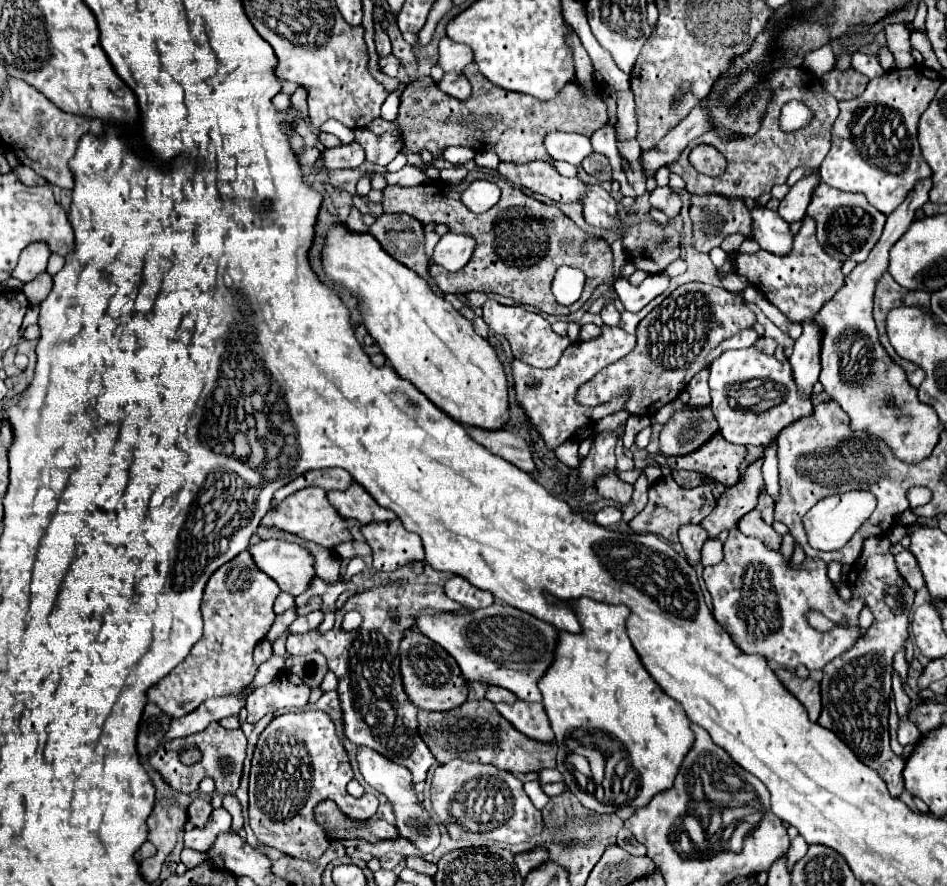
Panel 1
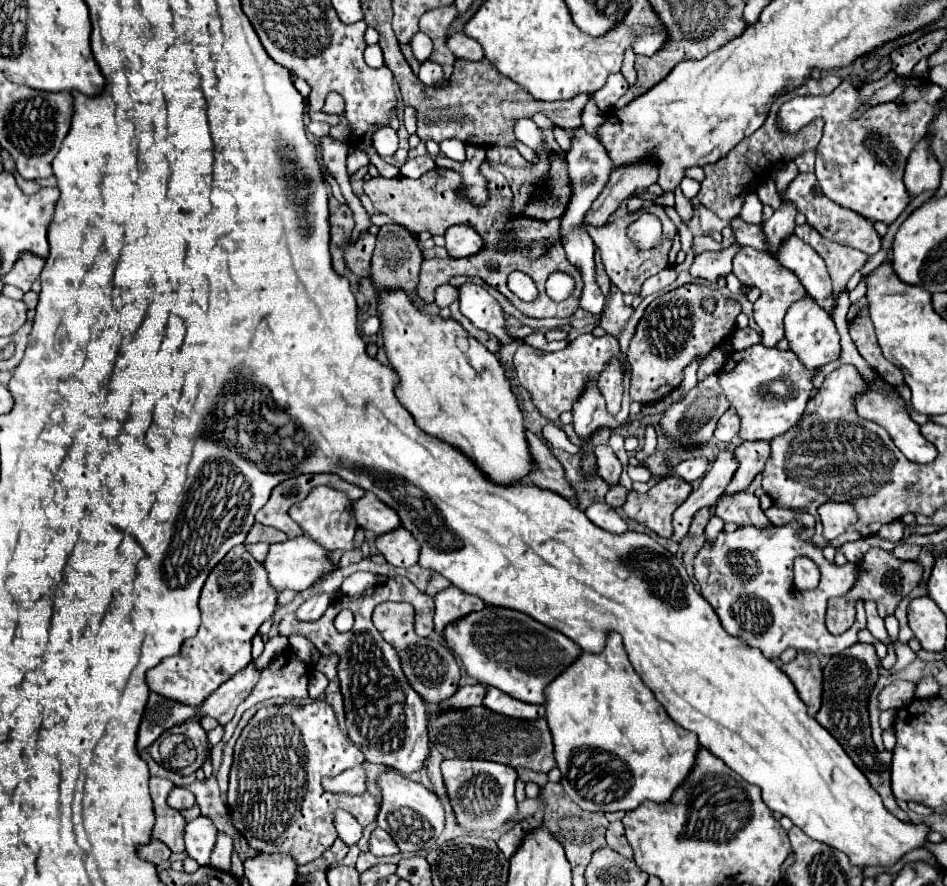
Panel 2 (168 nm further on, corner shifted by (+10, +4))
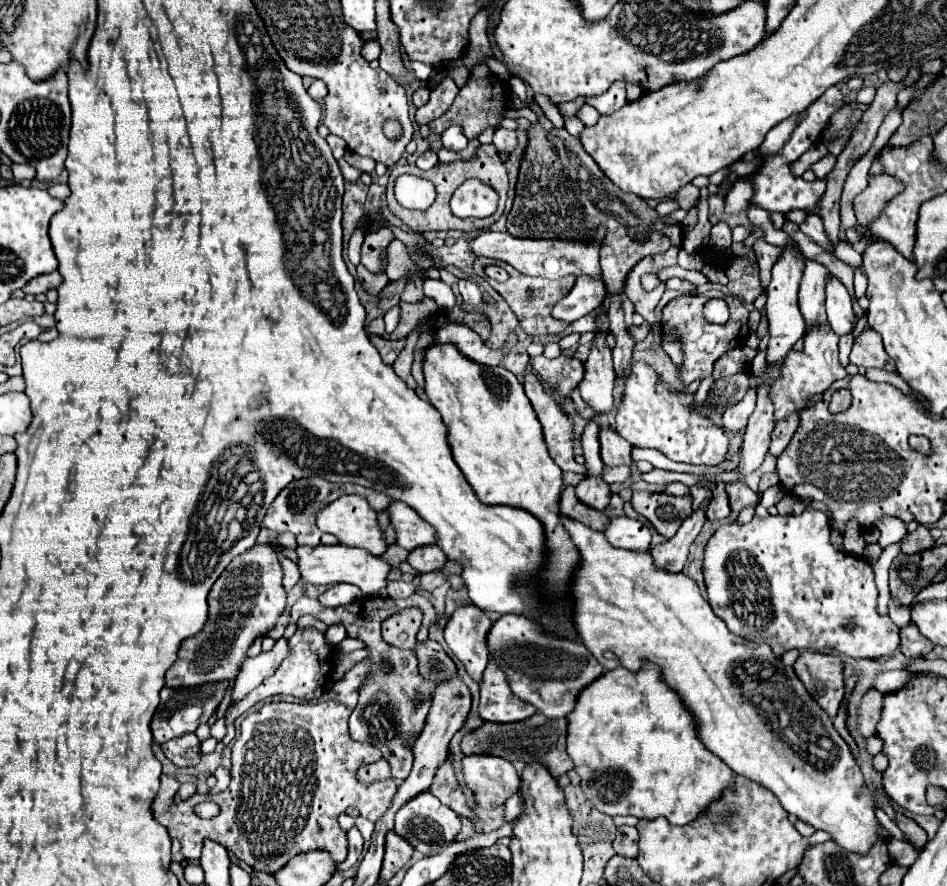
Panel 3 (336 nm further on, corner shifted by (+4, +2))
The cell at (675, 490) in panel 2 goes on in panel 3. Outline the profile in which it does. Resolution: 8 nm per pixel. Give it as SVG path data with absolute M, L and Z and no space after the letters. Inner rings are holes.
M633 491L631 505L643 515L659 535L671 539L681 523L693 513L691 495L673 497L667 493L649 493L649 491Z

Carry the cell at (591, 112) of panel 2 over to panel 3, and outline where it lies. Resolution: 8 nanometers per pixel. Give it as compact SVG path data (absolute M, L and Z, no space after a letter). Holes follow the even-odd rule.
M581 105L581 111L577 111L577 117L583 121L585 127L591 127L591 125L597 123L599 113L591 105Z

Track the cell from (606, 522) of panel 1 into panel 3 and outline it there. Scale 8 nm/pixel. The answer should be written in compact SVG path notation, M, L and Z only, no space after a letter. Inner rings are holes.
M615 517L605 529L605 537L613 547L629 549L629 551L649 551L651 531L635 519L629 517Z

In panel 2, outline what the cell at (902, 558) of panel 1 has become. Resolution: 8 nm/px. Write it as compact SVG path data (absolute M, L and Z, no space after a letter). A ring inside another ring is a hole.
M903 543L903 545L899 545L899 547L893 549L893 555L897 559L901 559L901 561L917 561L919 551L921 551L919 545L907 545L907 543Z

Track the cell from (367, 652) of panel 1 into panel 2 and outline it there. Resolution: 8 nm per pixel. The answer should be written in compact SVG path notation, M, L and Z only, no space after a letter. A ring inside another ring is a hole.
M391 577L383 585L369 589L359 597L341 595L335 599L329 609L323 613L321 619L311 623L299 623L295 615L285 615L279 623L279 635L303 635L307 637L321 655L339 655L337 677L341 681L341 693L345 703L345 717L347 717L347 733L349 739L361 749L361 753L369 761L387 761L397 763L397 769L403 775L411 775L425 767L425 761L431 751L431 743L427 739L425 729L425 713L427 705L407 683L407 677L401 671L397 651L377 635L377 629L371 621L371 611L377 603L383 601L407 601L415 607L415 625L421 635L433 633L433 597L419 591L407 577ZM341 609L349 609L355 615L355 625L347 633L339 633L333 627L333 619Z

